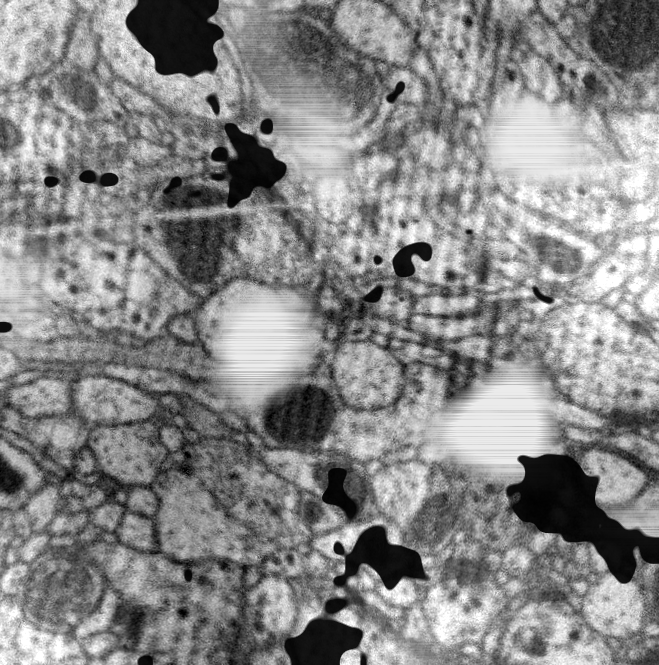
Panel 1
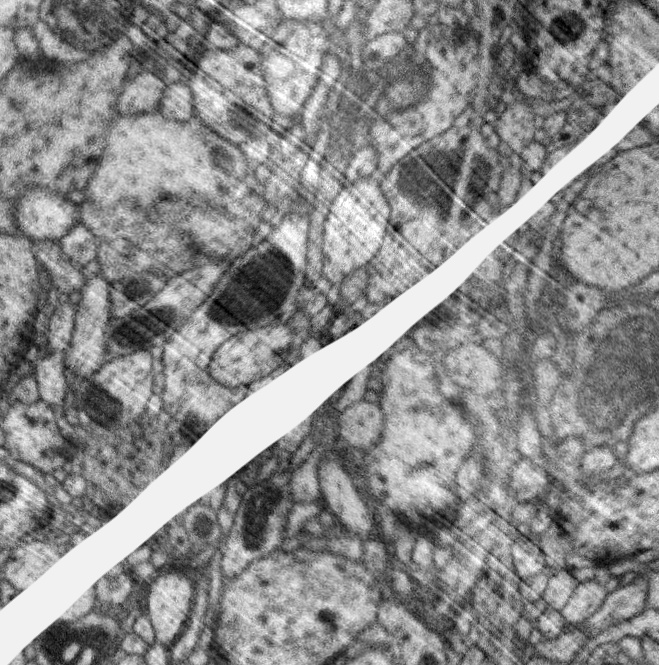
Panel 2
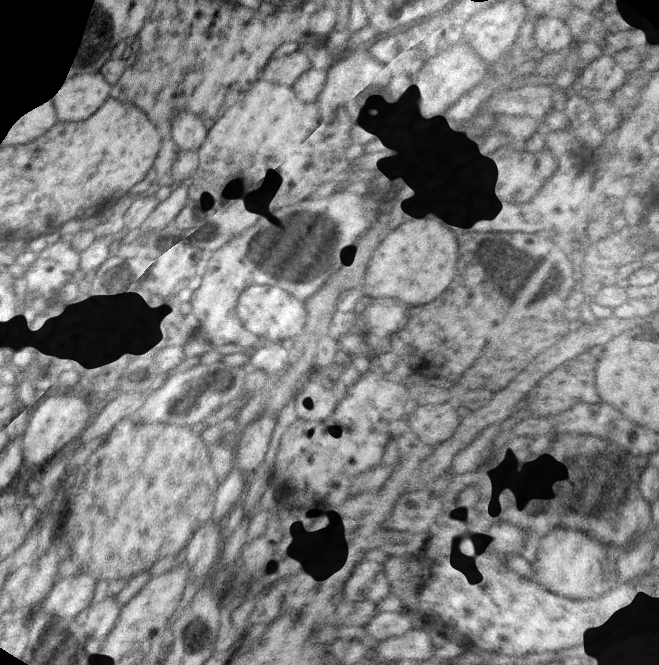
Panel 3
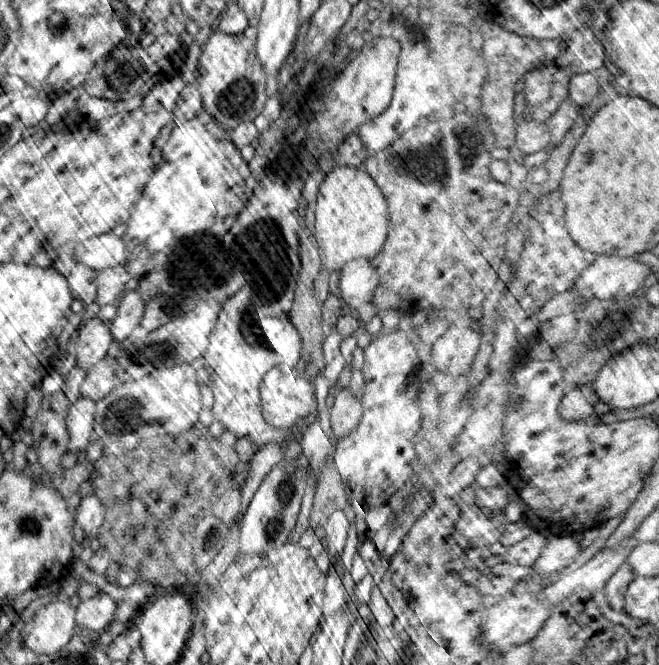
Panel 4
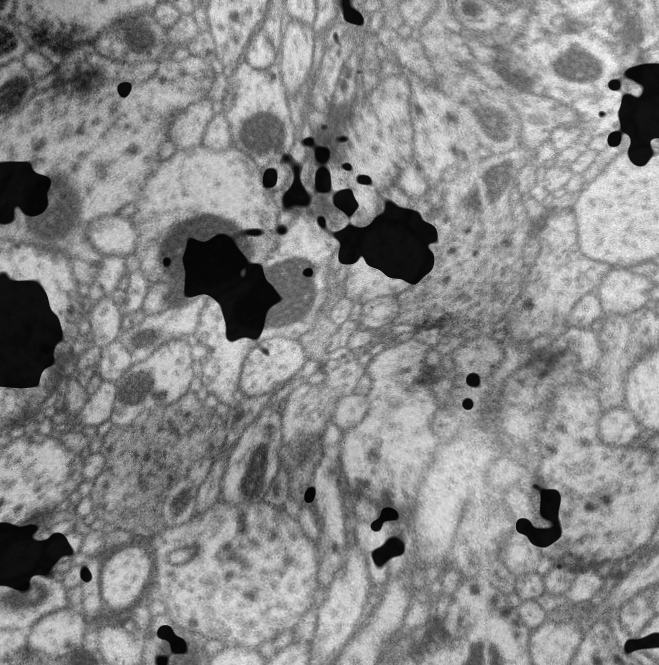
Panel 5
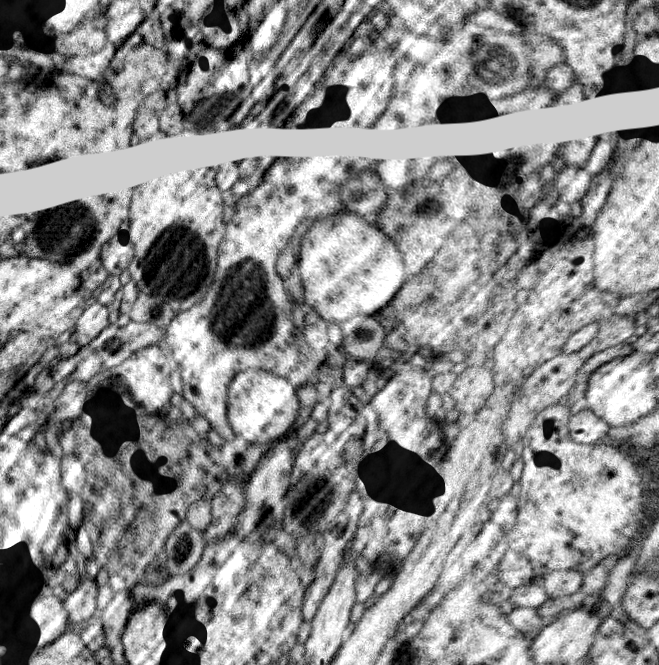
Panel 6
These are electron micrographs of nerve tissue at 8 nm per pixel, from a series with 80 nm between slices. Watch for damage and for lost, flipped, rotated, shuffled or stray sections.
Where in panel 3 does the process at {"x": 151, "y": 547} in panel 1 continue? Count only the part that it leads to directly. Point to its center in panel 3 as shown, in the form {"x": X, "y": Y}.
{"x": 285, "y": 70}

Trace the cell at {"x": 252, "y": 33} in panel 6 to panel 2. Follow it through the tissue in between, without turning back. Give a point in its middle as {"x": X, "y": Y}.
{"x": 291, "y": 60}

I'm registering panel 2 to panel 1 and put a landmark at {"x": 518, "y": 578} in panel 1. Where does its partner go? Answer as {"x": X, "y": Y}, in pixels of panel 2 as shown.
{"x": 63, "y": 490}

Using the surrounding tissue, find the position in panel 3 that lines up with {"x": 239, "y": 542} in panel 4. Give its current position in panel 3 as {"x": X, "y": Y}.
{"x": 156, "y": 396}

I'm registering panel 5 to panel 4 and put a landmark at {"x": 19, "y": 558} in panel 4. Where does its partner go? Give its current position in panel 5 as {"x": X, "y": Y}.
{"x": 10, "y": 500}

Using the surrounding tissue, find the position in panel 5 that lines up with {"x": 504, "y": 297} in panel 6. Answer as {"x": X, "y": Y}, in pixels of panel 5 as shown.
{"x": 508, "y": 270}

